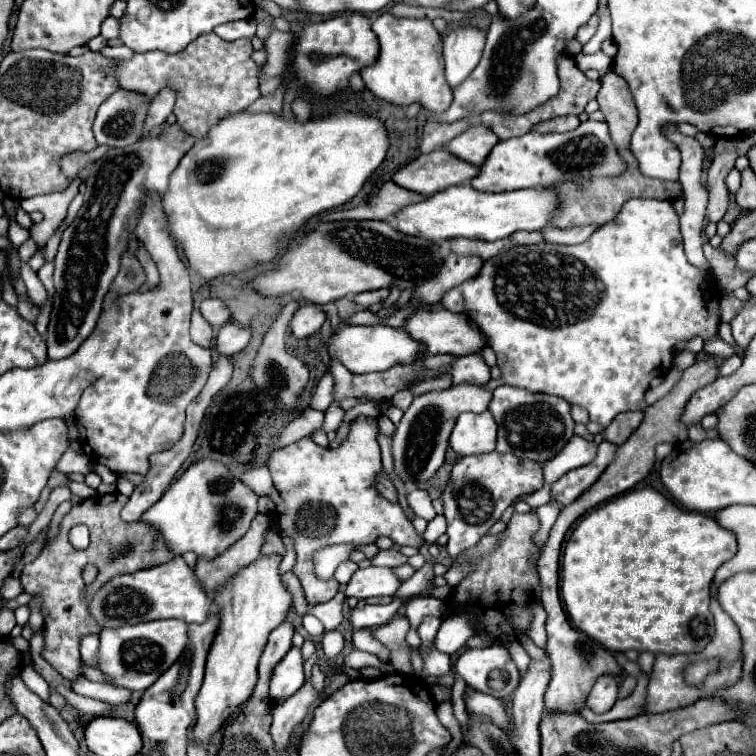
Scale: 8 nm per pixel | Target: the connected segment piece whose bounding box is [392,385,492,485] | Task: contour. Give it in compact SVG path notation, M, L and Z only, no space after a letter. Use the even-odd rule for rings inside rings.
M458 385L444 391L428 391L424 395L414 397L412 405L404 413L394 437L392 437L392 457L394 457L394 473L402 483L422 483L436 475L436 471L442 467L446 449L448 449L448 437L454 429L454 423L460 413L472 411L482 413L488 409L488 403L492 399L492 391L480 387L480 385Z

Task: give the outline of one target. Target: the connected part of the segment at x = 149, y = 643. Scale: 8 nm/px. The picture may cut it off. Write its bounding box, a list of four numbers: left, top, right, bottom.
[98,619,188,691]

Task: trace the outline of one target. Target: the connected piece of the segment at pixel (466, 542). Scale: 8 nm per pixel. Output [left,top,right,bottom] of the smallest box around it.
[442,453,542,559]

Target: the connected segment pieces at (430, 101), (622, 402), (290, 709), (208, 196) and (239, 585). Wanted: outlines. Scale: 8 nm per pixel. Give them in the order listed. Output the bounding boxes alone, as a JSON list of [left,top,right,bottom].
[[362,13,452,113],[442,199,720,429],[270,681,318,749],[162,111,388,279],[190,555,292,745]]

